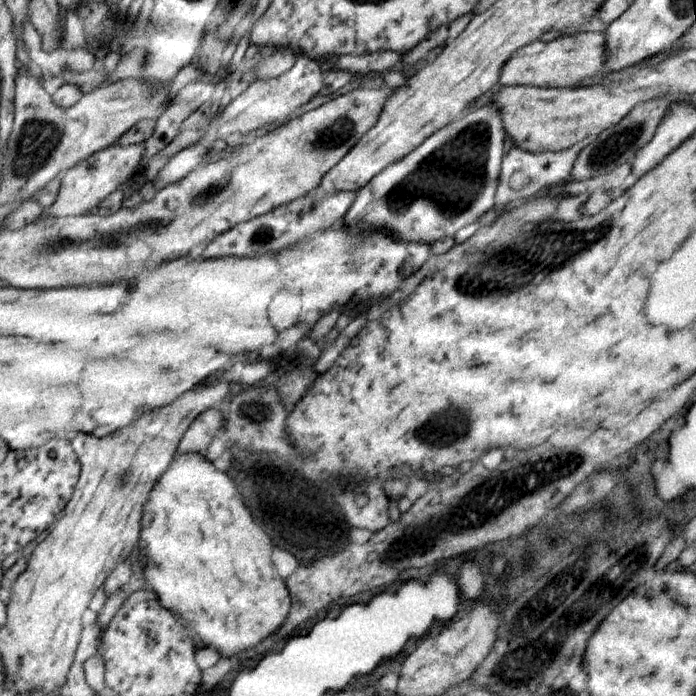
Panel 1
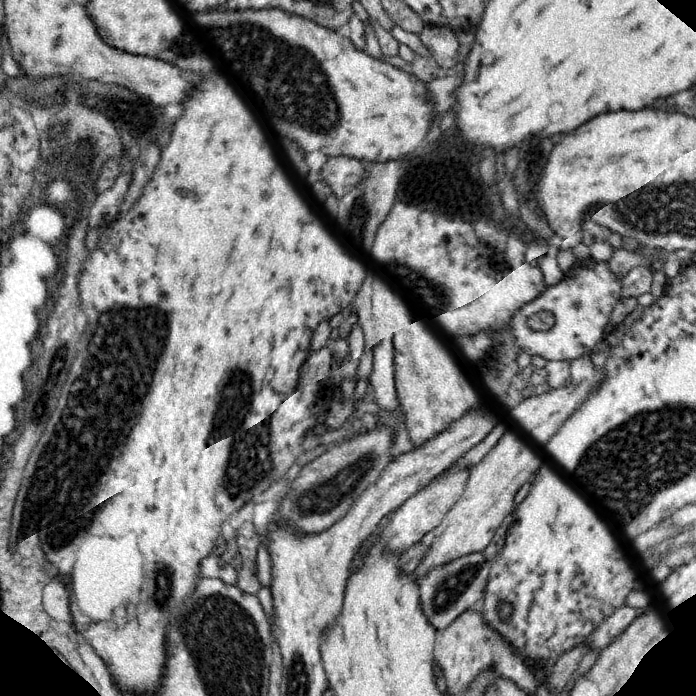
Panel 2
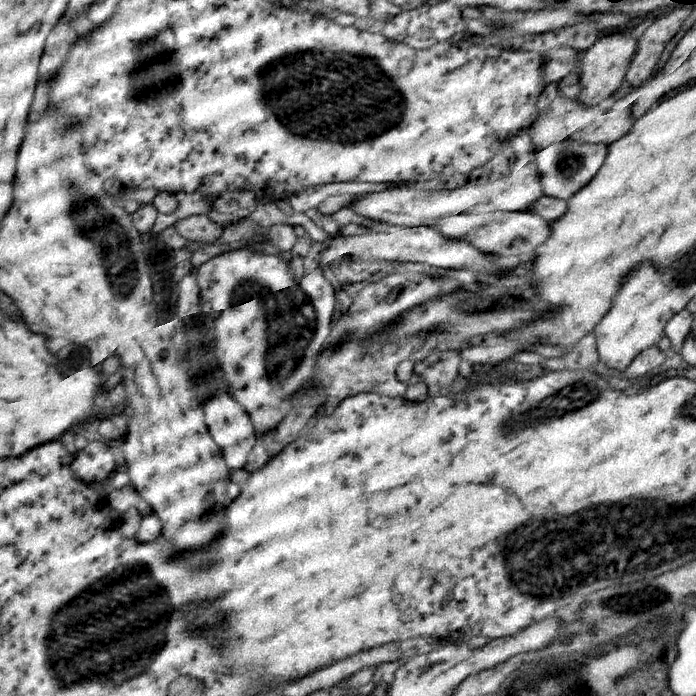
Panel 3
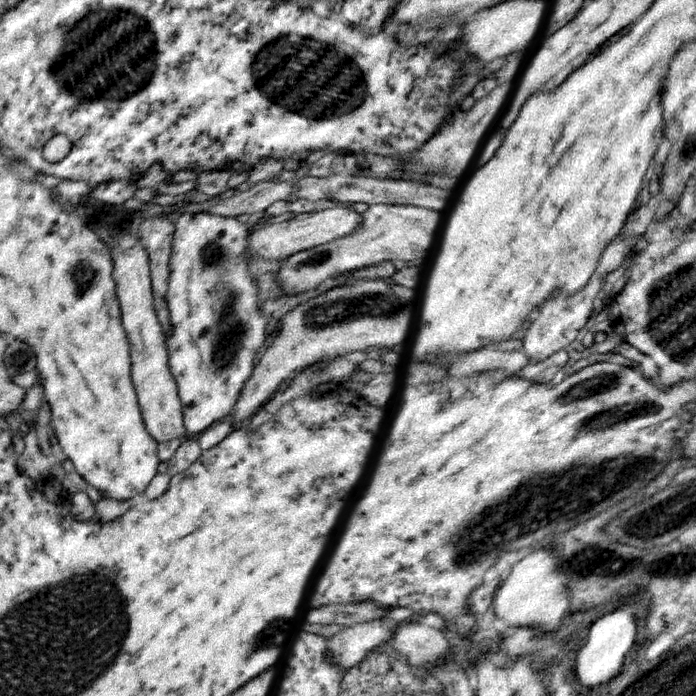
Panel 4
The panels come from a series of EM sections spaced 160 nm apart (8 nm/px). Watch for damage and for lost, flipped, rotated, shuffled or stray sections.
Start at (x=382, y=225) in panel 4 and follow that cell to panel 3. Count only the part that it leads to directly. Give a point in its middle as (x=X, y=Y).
(x=506, y=233)

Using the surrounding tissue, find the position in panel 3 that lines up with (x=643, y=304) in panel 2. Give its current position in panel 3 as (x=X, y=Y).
(x=189, y=188)

